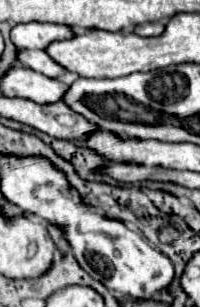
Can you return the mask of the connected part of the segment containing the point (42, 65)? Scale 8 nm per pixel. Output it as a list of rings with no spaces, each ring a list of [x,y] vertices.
[[[20,50],[18,62],[26,64],[32,70],[36,70],[44,76],[50,76],[50,78],[60,78],[62,74],[68,74],[66,68],[62,68],[60,64],[54,64],[54,60],[50,60],[48,52],[44,52],[44,50]]]

